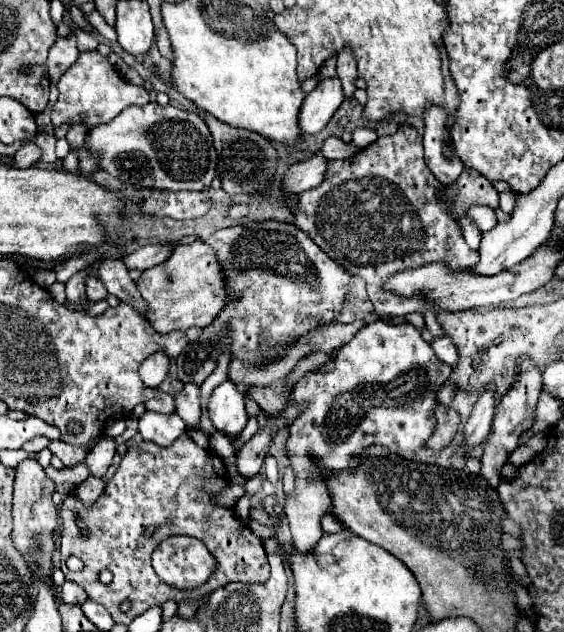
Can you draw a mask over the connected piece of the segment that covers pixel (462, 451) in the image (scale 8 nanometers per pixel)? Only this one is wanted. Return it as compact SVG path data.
M484 391L478 397L478 401L476 401L470 419L464 425L462 443L454 449L454 457L468 457L472 449L476 449L478 445L482 445L482 441L486 439L486 435L492 429L494 409L496 409L494 393L492 391Z

